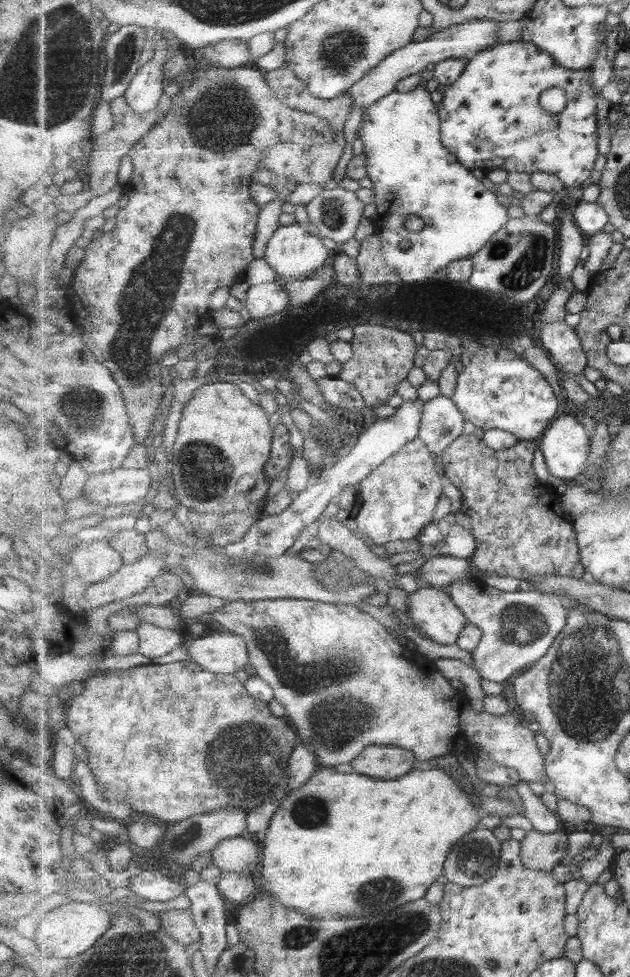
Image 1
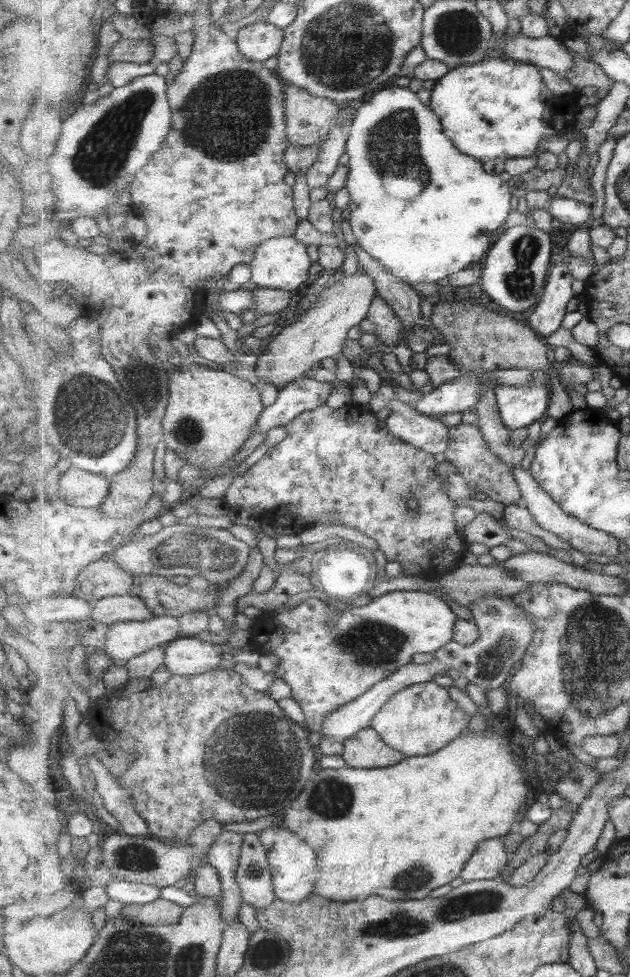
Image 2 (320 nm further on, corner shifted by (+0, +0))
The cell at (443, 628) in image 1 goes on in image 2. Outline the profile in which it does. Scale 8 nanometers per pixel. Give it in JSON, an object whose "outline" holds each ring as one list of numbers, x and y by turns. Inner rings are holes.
{"outline":[[392,591,375,598,366,606,349,610,337,610,319,598,309,597,280,614,276,614,275,610,263,613,252,627,252,648,261,655,279,658,273,672,291,687,291,697,305,711,309,731,322,735,325,719,337,709,364,696,375,684,411,664,413,656,437,653,454,641,458,620,445,599,424,591],[331,621,335,623,333,628,327,624]]}

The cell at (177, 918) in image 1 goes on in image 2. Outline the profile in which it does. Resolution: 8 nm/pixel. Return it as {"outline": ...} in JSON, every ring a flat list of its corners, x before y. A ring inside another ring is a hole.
{"outline":[[159,898,151,904,125,906,125,914,131,918,151,918,151,924,167,925,180,922,184,907]]}

